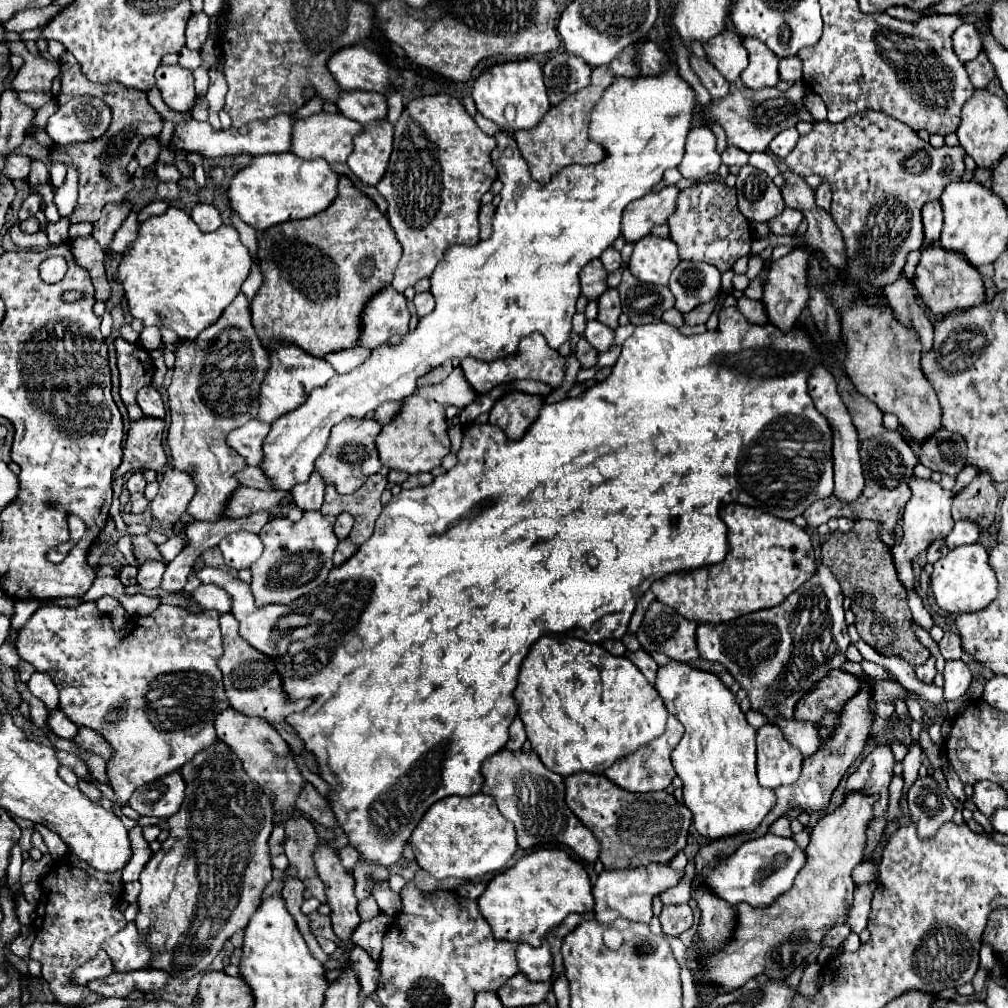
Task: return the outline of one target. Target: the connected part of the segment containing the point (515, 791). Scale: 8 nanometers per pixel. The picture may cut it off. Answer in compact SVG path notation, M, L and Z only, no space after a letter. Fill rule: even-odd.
M502 749L482 763L482 791L492 795L498 803L500 813L510 819L516 827L518 845L528 849L534 845L548 845L548 841L564 843L572 847L580 859L594 863L600 855L600 843L588 827L576 819L564 801L564 779L544 767L540 757L530 751L508 751Z

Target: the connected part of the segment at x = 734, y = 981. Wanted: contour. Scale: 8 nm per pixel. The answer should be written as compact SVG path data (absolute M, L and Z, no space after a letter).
M850 791L836 811L820 817L810 835L808 859L796 875L792 889L766 907L738 905L740 927L736 927L736 939L732 939L728 951L720 951L720 955L708 963L710 967L704 967L704 963L696 959L696 945L692 943L686 949L686 963L694 981L704 983L704 979L712 979L712 983L718 983L724 991L734 991L752 977L788 977L798 965L804 965L806 959L822 947L824 935L834 925L842 925L848 919L852 891L856 887L852 869L862 863L876 801L878 795Z

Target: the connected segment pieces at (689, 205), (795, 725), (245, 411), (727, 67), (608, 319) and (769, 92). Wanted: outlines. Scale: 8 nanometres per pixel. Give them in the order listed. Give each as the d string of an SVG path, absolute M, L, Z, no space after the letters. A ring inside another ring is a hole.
M722 179L684 189L678 197L678 211L668 219L668 225L670 239L678 245L680 259L712 263L724 273L738 257L750 255L752 225L736 207L736 189L728 187Z
M780 719L780 723L776 725L784 731L788 743L796 747L804 757L812 757L818 751L822 739L818 727L812 727L812 723L800 723L796 719Z
M238 293L216 323L206 327L196 341L180 339L174 347L176 361L168 387L172 467L192 471L198 487L186 513L194 521L220 521L226 519L228 501L240 487L236 473L246 467L246 459L226 443L226 437L258 415L260 385L268 373L270 355L250 323L250 307L244 293Z
M722 31L704 43L704 49L712 65L726 81L736 81L742 69L748 65L748 51L744 49L742 37L736 31Z
M608 289L604 295L598 299L598 321L606 323L608 327L616 329L618 327L618 317L620 317L620 297L616 289Z
M794 83L788 91L780 91L776 87L762 89L762 91L752 91L748 87L732 91L728 97L712 101L710 107L704 111L706 117L718 121L726 135L728 135L728 145L740 147L748 153L752 151L766 151L768 143L784 129L796 127L798 121L812 121L810 111L804 105L804 89L802 83Z

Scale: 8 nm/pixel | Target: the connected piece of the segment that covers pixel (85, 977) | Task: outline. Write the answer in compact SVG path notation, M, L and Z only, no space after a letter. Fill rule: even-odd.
M100 951L94 959L90 959L88 963L84 963L84 967L80 967L76 971L76 983L88 983L88 981L98 979L98 977L108 977L114 971L116 969L114 969L112 959L104 951Z

